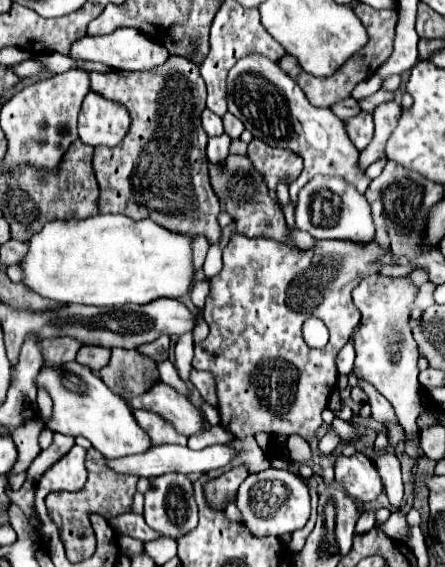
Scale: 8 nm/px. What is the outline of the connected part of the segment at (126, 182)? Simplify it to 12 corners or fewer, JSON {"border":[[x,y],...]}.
{"border":[[169,57],[91,75],[131,129],[95,147],[99,213],[221,237],[205,81]]}

